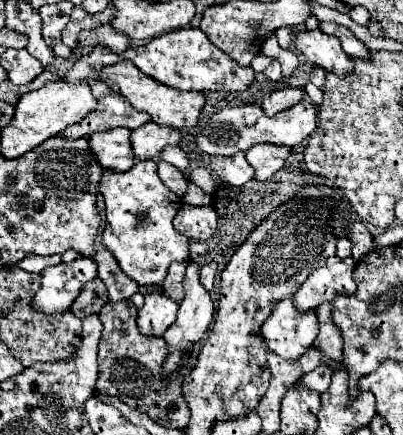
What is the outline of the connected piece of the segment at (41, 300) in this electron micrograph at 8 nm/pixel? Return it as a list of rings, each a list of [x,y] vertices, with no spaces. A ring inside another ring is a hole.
[[[77,257],[71,263],[59,263],[41,271],[41,287],[31,299],[31,309],[53,317],[69,311],[83,285],[97,277],[97,263],[89,257]]]

